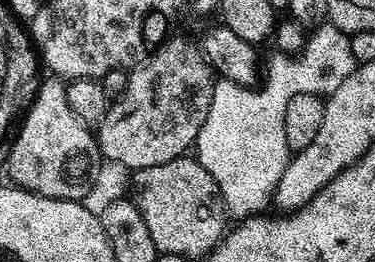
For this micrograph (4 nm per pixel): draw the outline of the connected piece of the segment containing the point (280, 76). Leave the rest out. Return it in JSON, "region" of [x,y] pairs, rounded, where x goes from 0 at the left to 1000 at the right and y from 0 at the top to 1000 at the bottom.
{"region":[[[861,80],[821,130],[805,195],[733,202],[715,240],[709,229],[701,332],[648,328],[597,298],[576,313],[557,447],[547,447],[547,477],[520,527],[517,573],[533,630],[579,691],[595,786],[619,840],[699,824],[701,802],[725,786],[739,691],[781,603],[760,538],[760,416],[792,355],[869,370],[907,336],[909,309],[952,252],[941,187],[931,187],[933,153],[925,122]]]}

